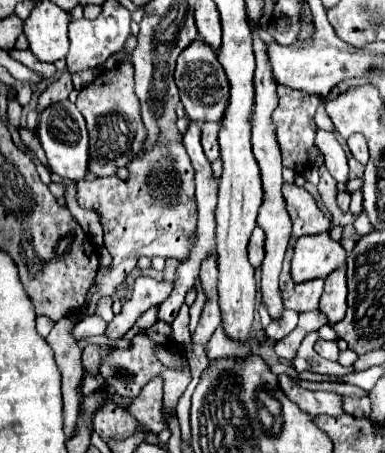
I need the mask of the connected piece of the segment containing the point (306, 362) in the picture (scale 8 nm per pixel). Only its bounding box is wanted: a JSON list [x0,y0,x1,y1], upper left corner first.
[293,331,355,377]

